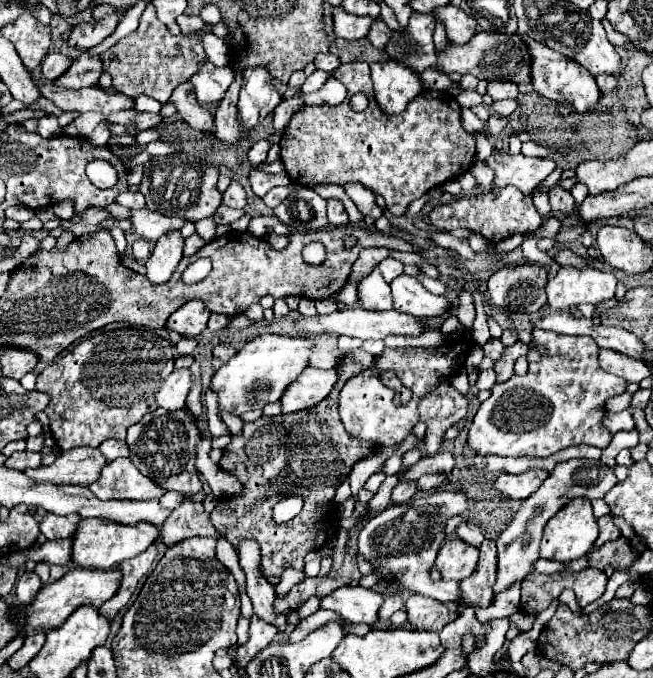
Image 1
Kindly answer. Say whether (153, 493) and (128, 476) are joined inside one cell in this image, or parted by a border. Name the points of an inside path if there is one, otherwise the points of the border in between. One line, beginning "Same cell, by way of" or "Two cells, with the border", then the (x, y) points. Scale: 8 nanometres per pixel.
Same cell, by way of (138, 489)

